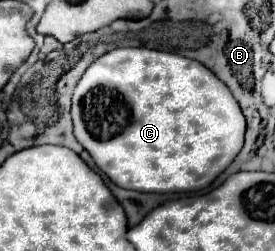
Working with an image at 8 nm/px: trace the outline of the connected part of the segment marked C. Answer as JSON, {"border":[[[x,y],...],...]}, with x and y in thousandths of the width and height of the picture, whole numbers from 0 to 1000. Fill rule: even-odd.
{"border":[[[422,191],[335,247],[269,351],[255,462],[276,558],[327,606],[349,661],[422,741],[502,765],[756,749],[880,598],[895,518],[887,454],[844,367],[742,255],[545,191]]]}

